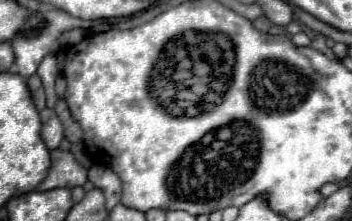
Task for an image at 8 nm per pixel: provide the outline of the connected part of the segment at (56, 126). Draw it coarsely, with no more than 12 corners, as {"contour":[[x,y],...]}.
{"contour":[[53,109],[41,111],[41,137],[49,149],[63,139],[63,125]]}

